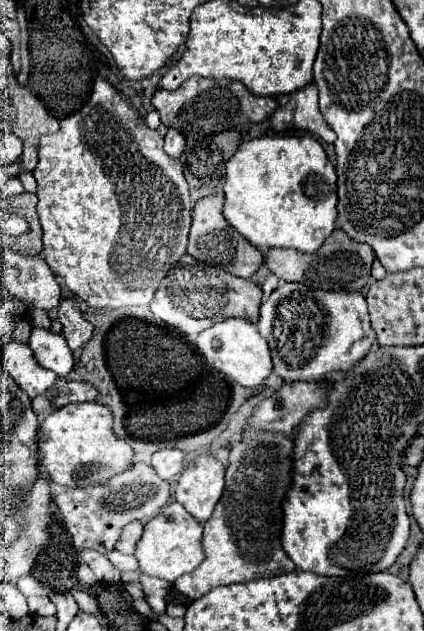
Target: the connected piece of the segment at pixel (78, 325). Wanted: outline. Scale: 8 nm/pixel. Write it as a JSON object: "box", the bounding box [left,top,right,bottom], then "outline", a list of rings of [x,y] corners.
{"box":[58,300,92,352],"outline":[[[62,300],[58,308],[58,320],[62,324],[62,336],[66,338],[72,352],[82,350],[92,338],[92,324],[82,318],[76,300]]]}

